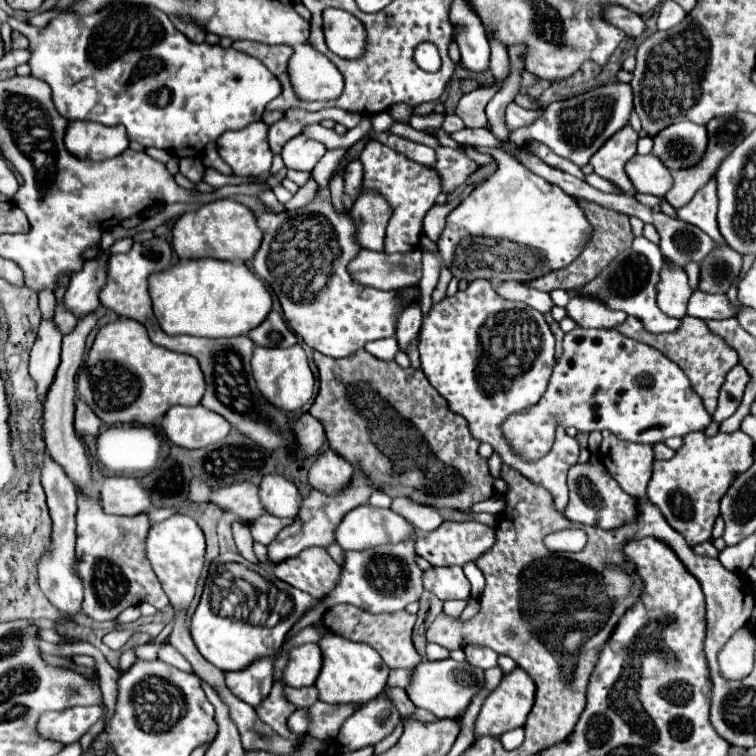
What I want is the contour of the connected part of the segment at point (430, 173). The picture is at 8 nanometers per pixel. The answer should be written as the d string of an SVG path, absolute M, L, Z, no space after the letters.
M375 141L365 145L359 161L363 165L361 193L375 191L381 197L385 197L385 201L393 209L391 219L387 223L385 251L387 253L407 253L407 251L419 249L423 217L435 205L437 195L443 191L439 173L435 169L419 165L419 163L407 159L403 153L397 153L395 149L383 145L383 143L375 143Z

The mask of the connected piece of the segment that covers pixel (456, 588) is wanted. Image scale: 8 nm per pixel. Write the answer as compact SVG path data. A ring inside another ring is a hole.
M431 567L423 575L423 587L431 593L435 593L441 601L447 599L465 599L469 597L471 585L467 577L463 575L463 569L453 567Z

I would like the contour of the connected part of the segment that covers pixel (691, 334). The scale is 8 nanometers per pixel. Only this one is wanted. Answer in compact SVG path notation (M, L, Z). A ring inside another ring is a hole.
M685 315L681 319L681 327L677 331L671 331L671 333L647 333L643 329L643 325L635 319L635 317L627 317L621 325L615 327L615 331L627 335L627 337L633 337L641 343L647 343L655 349L659 349L663 355L667 355L671 361L675 361L683 373L689 377L691 381L691 387L701 395L703 399L703 405L709 413L713 413L715 405L717 405L717 393L719 393L719 387L723 385L725 381L725 373L737 365L737 353L731 351L723 341L721 337L713 335L707 331L707 325L701 321L701 319L695 319L691 315Z

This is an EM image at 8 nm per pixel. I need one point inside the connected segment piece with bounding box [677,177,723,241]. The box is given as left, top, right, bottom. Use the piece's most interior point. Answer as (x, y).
(702, 210)

